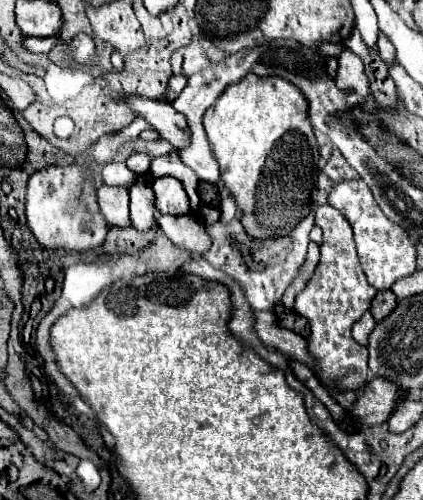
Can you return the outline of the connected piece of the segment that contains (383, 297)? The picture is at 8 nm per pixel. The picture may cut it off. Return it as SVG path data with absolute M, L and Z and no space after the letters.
M383 290L383 292L377 292L377 296L373 298L371 302L371 314L375 318L375 322L381 322L385 320L397 306L397 298L391 290Z

